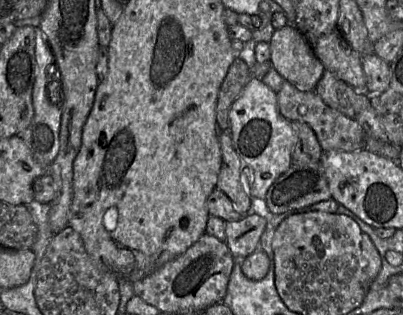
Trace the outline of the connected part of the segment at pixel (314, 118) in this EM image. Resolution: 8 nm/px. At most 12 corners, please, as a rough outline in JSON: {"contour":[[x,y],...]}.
{"contour":[[284,79],[283,117],[314,131],[323,152],[365,148],[360,124]]}

